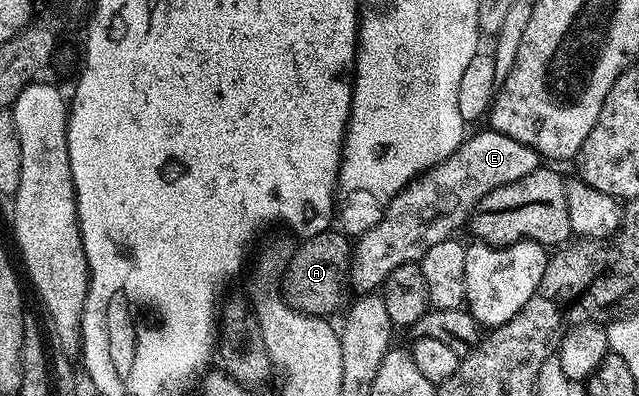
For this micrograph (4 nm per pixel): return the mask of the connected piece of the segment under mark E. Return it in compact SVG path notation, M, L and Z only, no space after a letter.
M485 130L486 132L478 132L474 137L471 135L465 139L461 146L453 152L444 162L440 162L434 168L430 168L423 176L419 176L417 180L408 185L402 192L398 192L393 196L390 201L385 205L385 212L383 218L378 222L377 226L368 230L363 236L357 237L356 247L352 252L352 284L355 284L359 289L357 290L362 294L370 294L375 290L381 289L382 283L388 278L388 274L392 274L392 270L396 270L396 266L404 266L405 264L412 264L421 261L424 254L428 254L428 250L432 250L432 246L436 246L436 242L444 242L451 239L455 235L454 232L458 227L465 225L470 217L474 214L474 209L477 208L480 198L484 198L492 190L496 190L500 186L508 186L508 182L516 182L516 178L524 178L524 174L532 174L532 170L540 167L540 157L536 150L532 150L528 146L524 146L520 142L516 142L516 138L508 138L508 134L500 134L493 130Z

